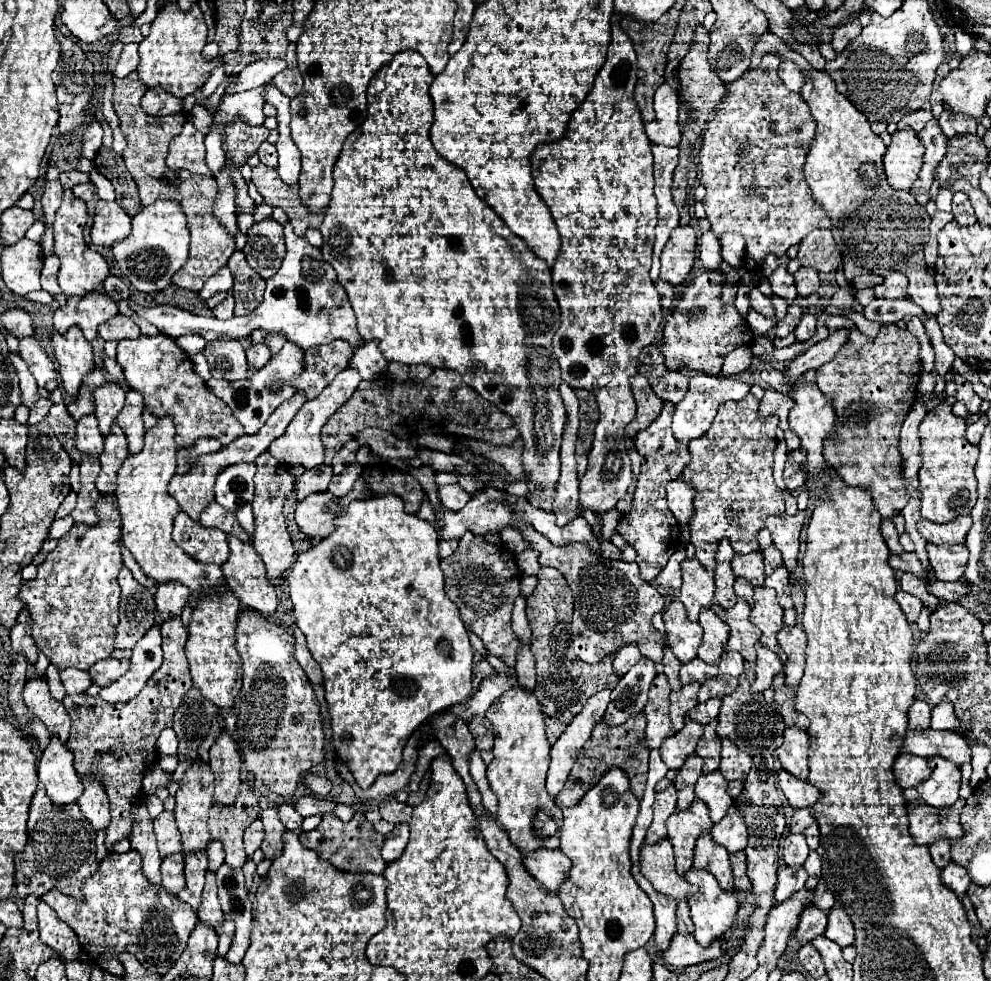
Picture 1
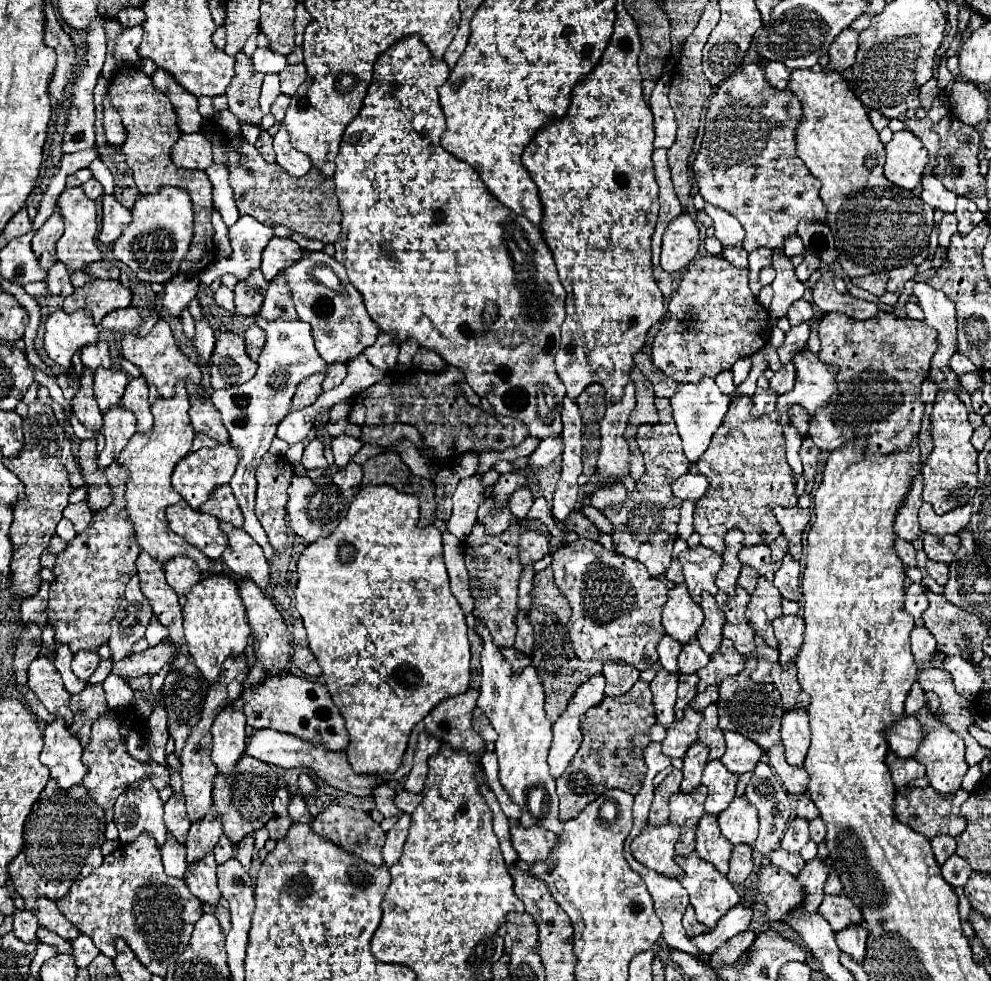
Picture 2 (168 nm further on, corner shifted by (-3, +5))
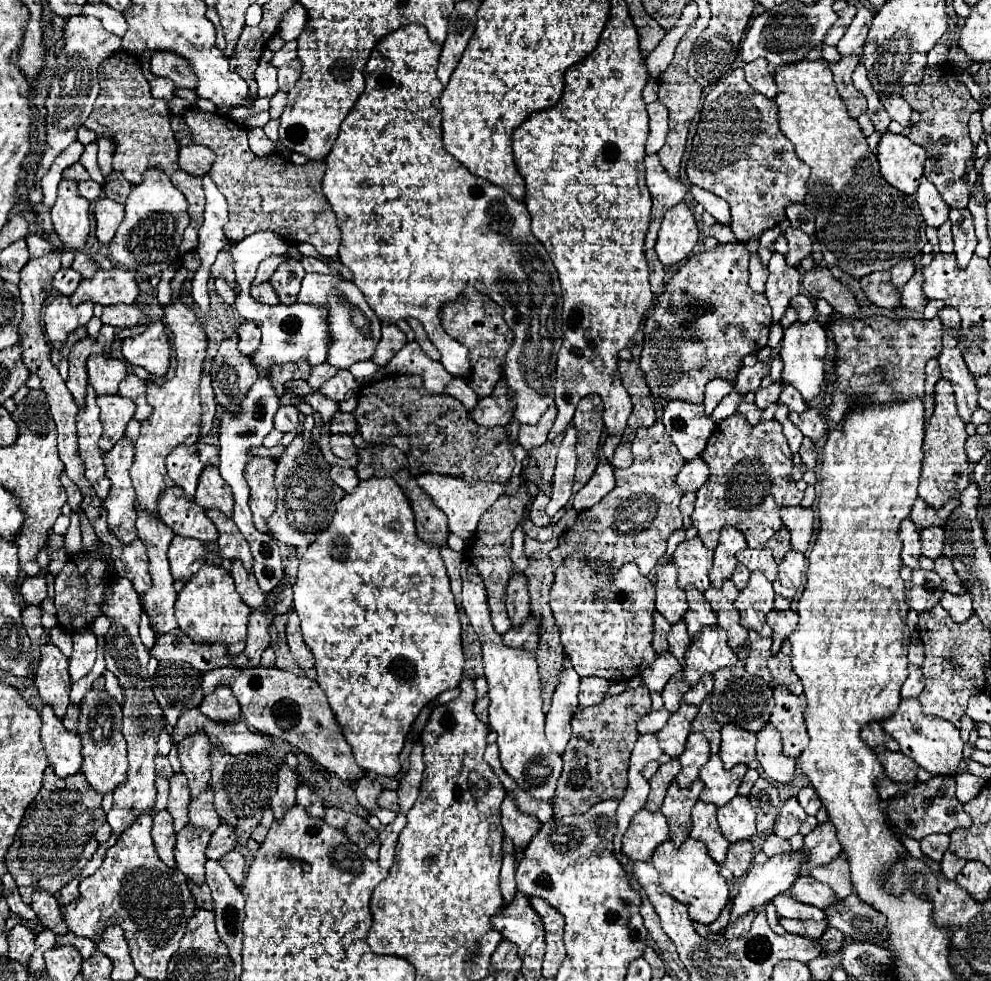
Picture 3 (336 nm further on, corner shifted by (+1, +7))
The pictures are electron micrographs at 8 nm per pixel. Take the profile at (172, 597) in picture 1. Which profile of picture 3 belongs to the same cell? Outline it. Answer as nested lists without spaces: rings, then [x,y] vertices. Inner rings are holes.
[[[175,535],[169,547],[169,563],[175,579],[191,579],[197,569],[205,563],[205,545],[191,537]]]

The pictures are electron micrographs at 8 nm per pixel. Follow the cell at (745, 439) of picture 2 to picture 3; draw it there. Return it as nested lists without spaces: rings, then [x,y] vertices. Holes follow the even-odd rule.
[[[735,413],[715,427],[701,457],[709,465],[711,475],[697,491],[691,519],[705,547],[715,549],[719,531],[731,525],[745,535],[749,547],[763,549],[767,539],[783,527],[779,517],[781,507],[801,505],[803,499],[803,493],[791,479],[793,461],[781,423],[771,419],[751,427],[741,413]]]

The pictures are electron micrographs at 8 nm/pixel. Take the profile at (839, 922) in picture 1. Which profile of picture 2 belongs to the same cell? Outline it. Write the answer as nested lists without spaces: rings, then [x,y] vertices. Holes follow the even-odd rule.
[[[853,925],[849,929],[841,929],[841,933],[835,933],[835,939],[837,939],[837,945],[843,953],[851,955],[855,961],[863,961],[865,939],[867,939],[865,925]]]

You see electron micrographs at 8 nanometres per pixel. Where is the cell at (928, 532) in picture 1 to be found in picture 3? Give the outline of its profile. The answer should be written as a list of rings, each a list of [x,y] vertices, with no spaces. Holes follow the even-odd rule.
[[[921,497],[915,499],[913,507],[911,507],[911,521],[915,523],[917,529],[925,529],[931,525],[945,525],[945,519],[953,513],[953,509],[959,505],[959,499],[949,499],[949,503],[945,503],[945,507],[941,509],[931,509]]]

